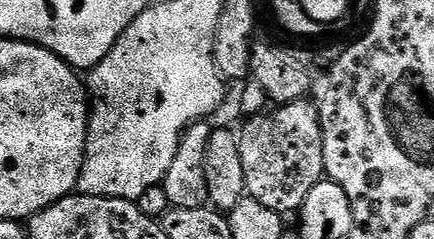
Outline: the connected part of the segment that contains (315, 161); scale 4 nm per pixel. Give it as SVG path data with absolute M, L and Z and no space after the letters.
M310 98L298 99L292 103L276 106L275 111L250 116L243 131L238 132L241 149L241 166L245 169L247 195L253 201L261 201L265 209L280 213L298 212L303 206L305 197L313 193L317 184L325 179L325 149L323 148L323 116L320 108L311 104Z

